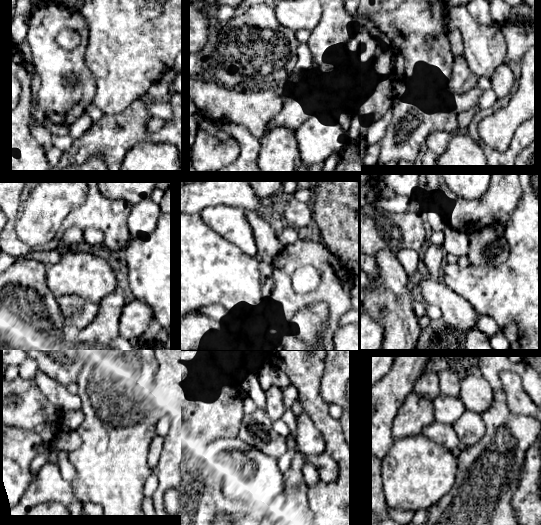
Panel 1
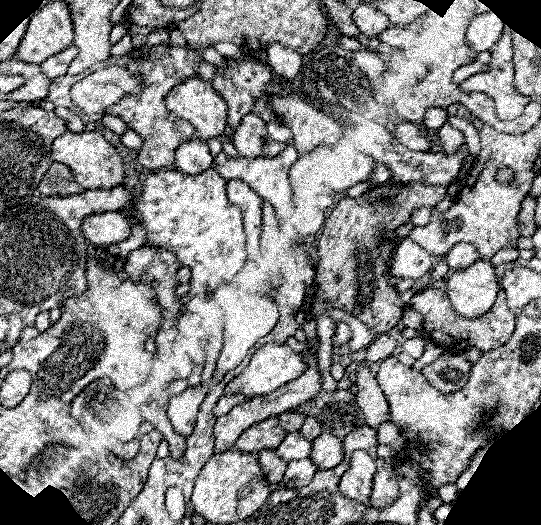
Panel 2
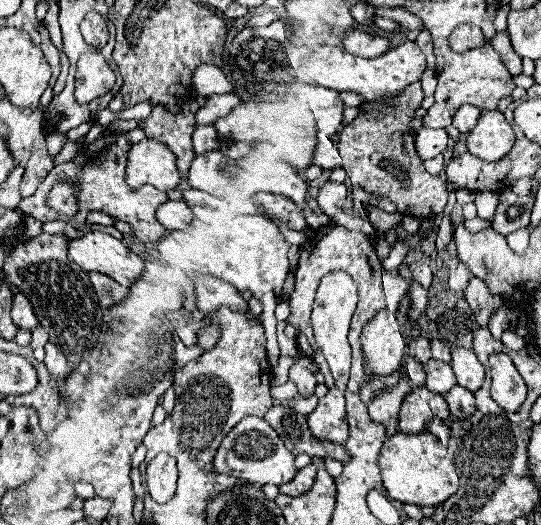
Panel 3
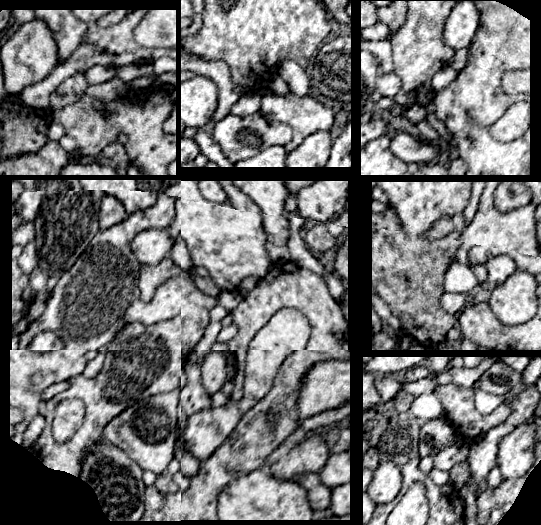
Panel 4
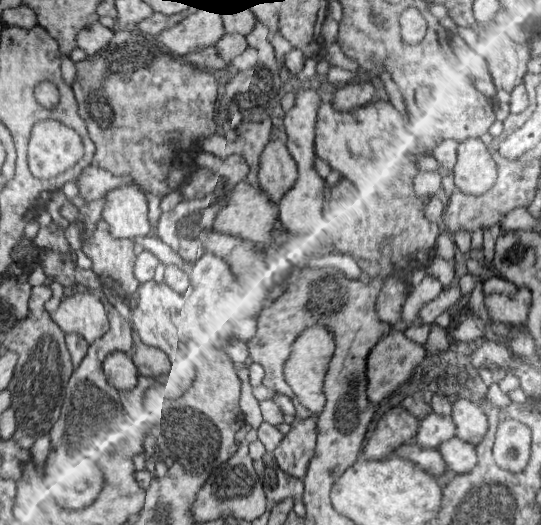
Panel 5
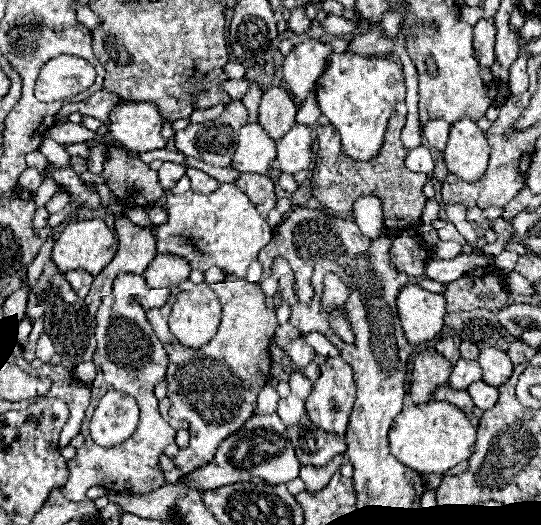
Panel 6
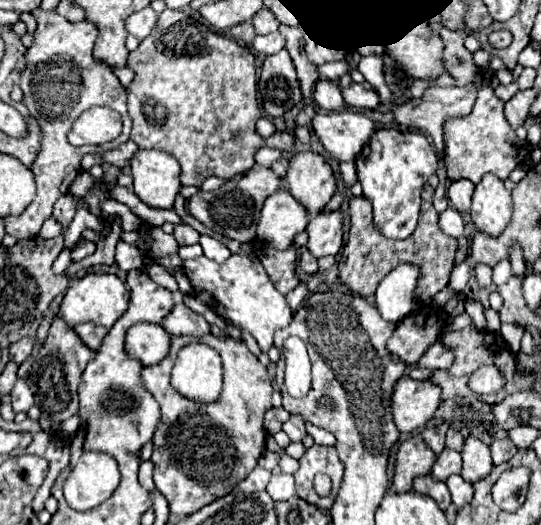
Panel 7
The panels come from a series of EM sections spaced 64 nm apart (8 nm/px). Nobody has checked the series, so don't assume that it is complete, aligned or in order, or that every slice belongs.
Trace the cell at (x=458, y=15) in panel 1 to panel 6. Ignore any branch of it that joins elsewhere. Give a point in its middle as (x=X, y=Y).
(x=507, y=41)

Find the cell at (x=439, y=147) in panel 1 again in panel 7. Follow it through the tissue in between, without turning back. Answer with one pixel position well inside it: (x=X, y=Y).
(x=461, y=194)

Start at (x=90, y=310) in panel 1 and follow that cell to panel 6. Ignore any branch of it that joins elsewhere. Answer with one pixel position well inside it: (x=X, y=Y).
(x=82, y=282)

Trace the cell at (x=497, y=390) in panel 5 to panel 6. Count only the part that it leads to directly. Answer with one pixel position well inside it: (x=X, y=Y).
(x=521, y=352)

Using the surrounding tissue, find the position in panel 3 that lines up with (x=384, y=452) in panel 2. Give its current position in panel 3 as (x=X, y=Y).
(x=506, y=336)

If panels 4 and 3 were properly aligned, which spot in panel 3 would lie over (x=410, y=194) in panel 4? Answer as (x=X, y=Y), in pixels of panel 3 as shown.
(x=372, y=86)

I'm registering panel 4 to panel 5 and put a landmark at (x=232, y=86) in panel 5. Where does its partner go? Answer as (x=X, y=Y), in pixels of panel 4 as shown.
(x=343, y=42)

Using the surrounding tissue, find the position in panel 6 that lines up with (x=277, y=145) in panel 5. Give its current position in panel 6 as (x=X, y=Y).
(x=275, y=93)

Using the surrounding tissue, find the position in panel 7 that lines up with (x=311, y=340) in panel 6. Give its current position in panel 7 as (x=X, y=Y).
(x=305, y=425)

